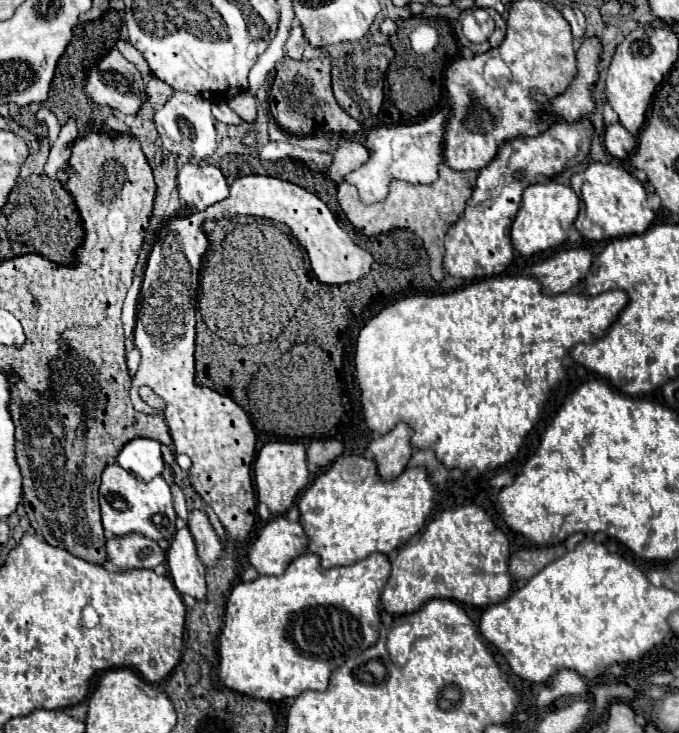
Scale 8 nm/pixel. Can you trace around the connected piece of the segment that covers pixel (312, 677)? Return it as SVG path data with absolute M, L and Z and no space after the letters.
M306 552L306 554L298 556L282 576L258 576L252 582L236 584L232 588L232 592L230 592L226 618L224 618L224 630L220 632L220 638L218 638L218 642L220 642L220 668L218 668L220 682L230 690L242 692L246 696L256 696L260 700L272 700L272 702L282 700L282 698L296 698L298 694L302 694L306 690L324 692L328 688L330 674L340 664L344 664L346 658L356 658L366 648L370 648L370 646L374 646L378 642L378 628L382 624L382 620L380 620L380 594L382 594L388 578L390 578L390 570L392 570L392 564L390 564L388 556L384 556L384 554L372 554L366 560L360 560L360 562L352 564L352 566L338 566L338 568L328 568L326 570L326 568L320 566L320 558L316 554Z

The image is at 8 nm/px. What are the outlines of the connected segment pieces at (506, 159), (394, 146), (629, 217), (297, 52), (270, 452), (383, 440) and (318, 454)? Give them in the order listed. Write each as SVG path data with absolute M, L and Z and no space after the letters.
M592 36L582 40L576 62L578 62L578 74L570 82L570 86L556 98L550 100L550 110L544 110L544 116L556 116L558 120L552 120L544 132L538 136L526 136L526 138L514 138L504 142L498 148L496 158L478 174L476 188L472 192L472 198L468 200L468 206L464 210L464 216L460 222L456 222L448 234L446 234L446 256L444 256L444 270L450 276L456 278L490 278L506 270L506 266L514 260L514 248L510 242L510 226L516 218L516 212L520 208L522 192L538 184L540 178L552 180L556 174L564 172L566 166L572 168L578 164L580 154L582 160L590 152L592 144L592 124L590 114L596 110L594 104L594 88L600 78L596 64L602 54L602 40Z
M450 110L434 114L430 120L418 124L380 126L366 136L366 148L370 158L350 174L344 174L340 182L354 184L364 204L378 204L390 192L390 182L400 180L408 184L432 184L438 180L438 166L444 164L444 124L450 118Z
M594 162L584 172L574 174L570 184L582 202L582 212L576 218L574 226L588 240L600 242L600 240L610 240L610 238L642 234L654 222L656 214L650 208L646 208L648 196L646 196L642 182L622 168Z
M296 24L294 28L292 28L292 32L290 32L290 38L286 40L286 44L284 44L284 52L286 52L286 56L288 58L292 58L292 60L300 60L302 58L302 52L304 52L304 36L302 36L302 32L300 32L300 24Z
M270 442L266 444L254 462L254 476L258 488L258 502L266 504L272 514L284 514L290 510L310 484L310 472L306 466L306 446L304 442Z
M400 422L392 432L384 434L368 444L368 450L374 454L378 472L384 480L396 480L404 472L404 468L414 452L410 438L412 438L412 428L408 424Z
M312 440L308 444L308 460L318 468L328 468L342 452L344 446L338 440Z

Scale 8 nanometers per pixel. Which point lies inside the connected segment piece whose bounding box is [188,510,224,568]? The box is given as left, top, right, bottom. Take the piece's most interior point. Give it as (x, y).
(210, 548)

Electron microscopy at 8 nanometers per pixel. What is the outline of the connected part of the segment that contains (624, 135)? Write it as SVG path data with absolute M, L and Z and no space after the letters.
M612 124L606 128L604 134L604 146L614 158L628 158L636 150L636 138L622 126L622 124Z

